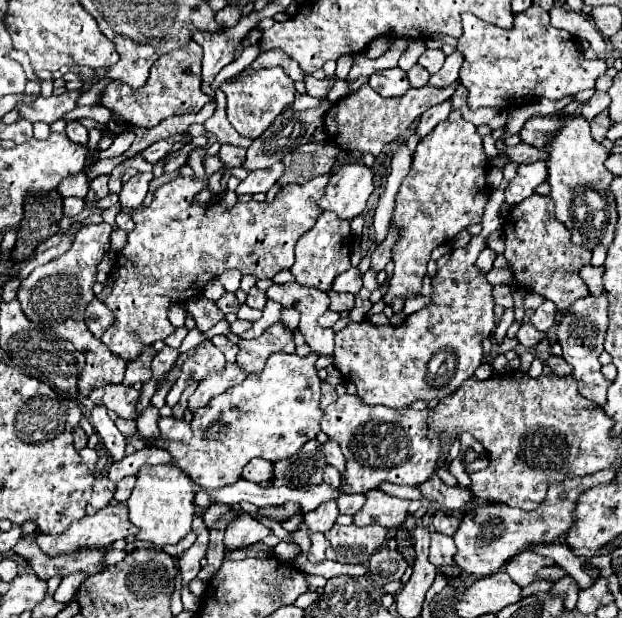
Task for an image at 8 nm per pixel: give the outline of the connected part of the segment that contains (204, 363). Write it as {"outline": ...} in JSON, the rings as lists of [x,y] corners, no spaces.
{"outline":[[[207,340],[197,354],[193,354],[191,358],[185,360],[181,376],[177,378],[177,382],[173,384],[173,388],[169,390],[166,396],[166,405],[175,406],[183,394],[183,390],[191,384],[191,382],[201,382],[203,378],[207,378],[209,374],[217,374],[223,372],[225,368],[225,356]]]}

